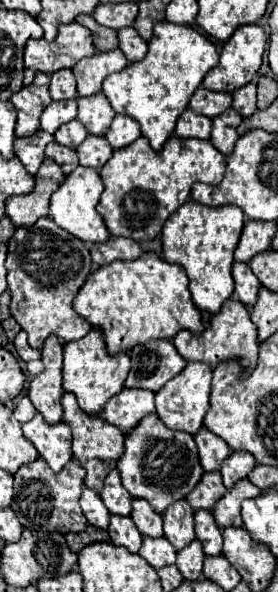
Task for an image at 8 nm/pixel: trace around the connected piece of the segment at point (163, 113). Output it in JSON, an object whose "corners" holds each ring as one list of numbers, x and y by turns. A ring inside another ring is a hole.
{"corners":[[162,21,154,25,154,35,150,39,146,57,128,65,116,75,108,75,104,79,102,93,108,97,116,113,138,121,142,137,148,139,154,151,160,151,174,133,178,117,188,109,190,97,202,85,204,75,216,65,218,51,208,37,192,27]]}

